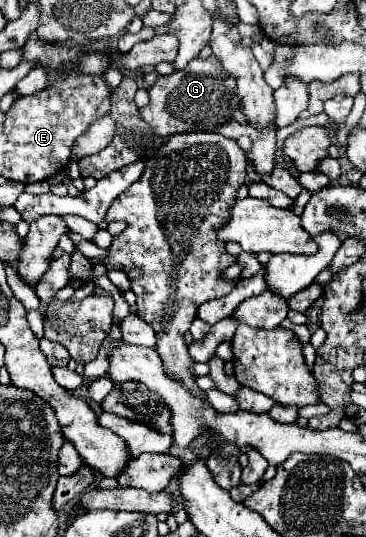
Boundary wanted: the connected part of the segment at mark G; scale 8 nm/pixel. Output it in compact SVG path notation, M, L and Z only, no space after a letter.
M211 55L209 59L195 59L181 71L159 77L149 89L149 103L139 109L139 117L153 129L159 137L169 137L175 133L191 131L193 125L203 123L203 127L213 129L215 125L227 121L239 109L239 99L235 95L235 81L221 63Z

